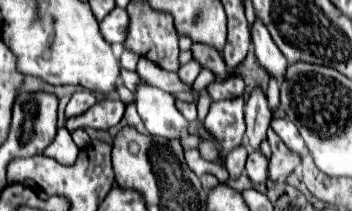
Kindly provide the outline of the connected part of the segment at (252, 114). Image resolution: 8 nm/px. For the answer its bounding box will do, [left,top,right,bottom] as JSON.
[245,88,271,150]

